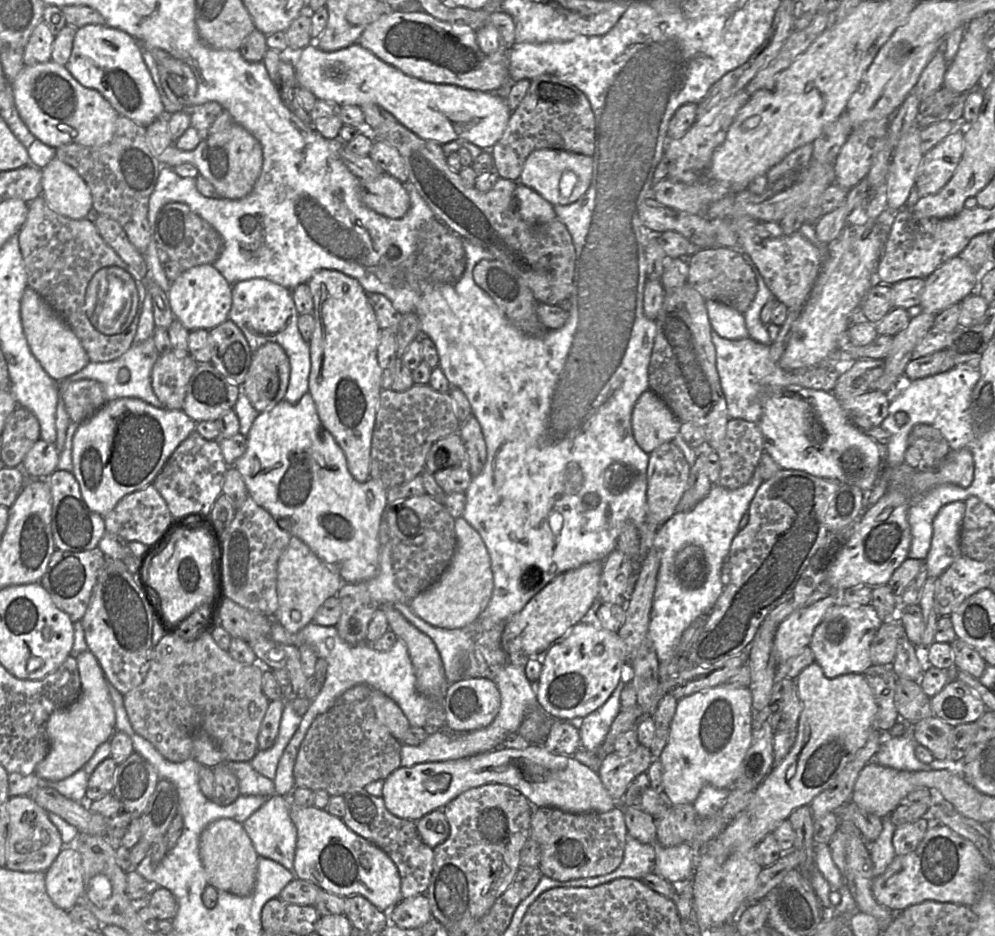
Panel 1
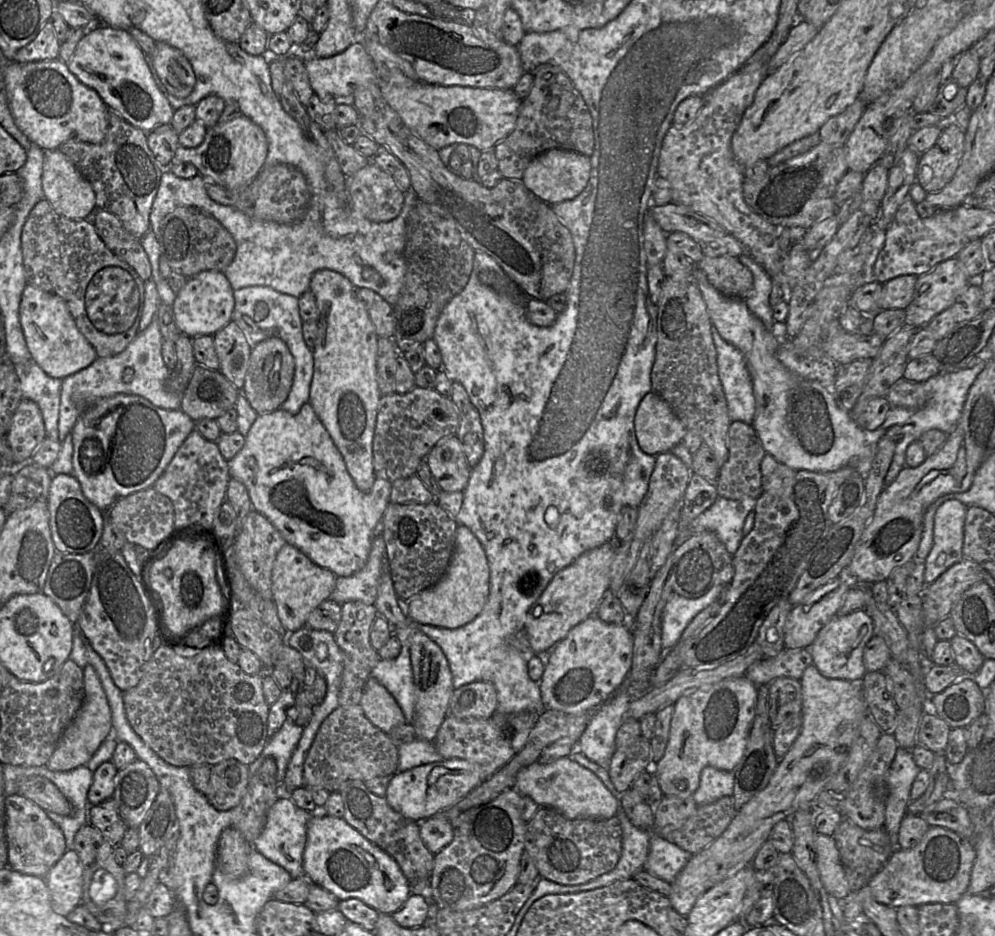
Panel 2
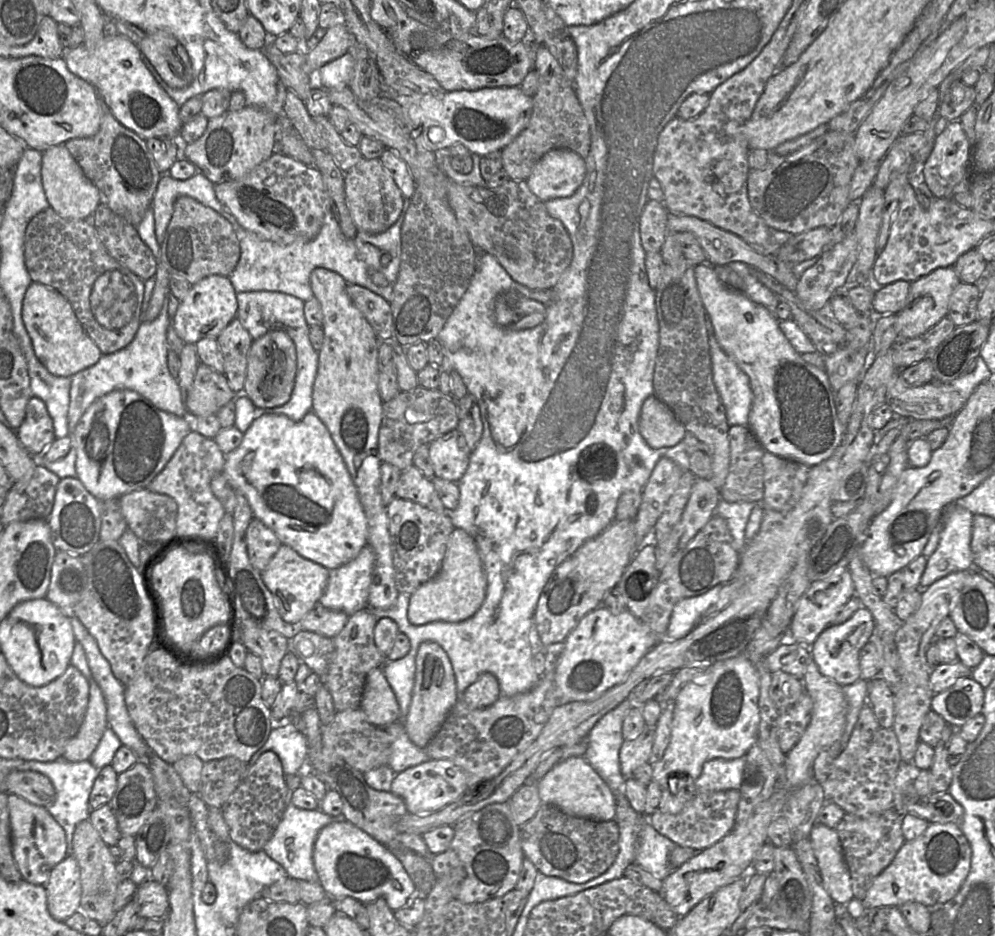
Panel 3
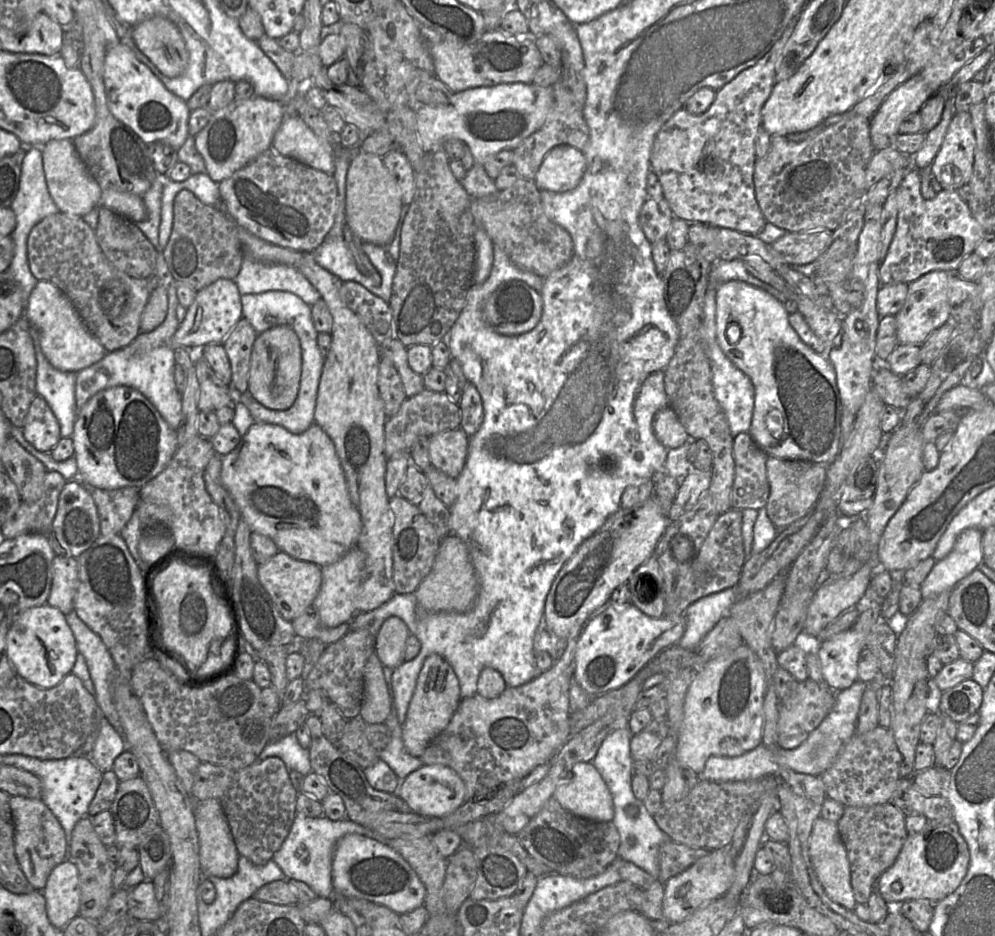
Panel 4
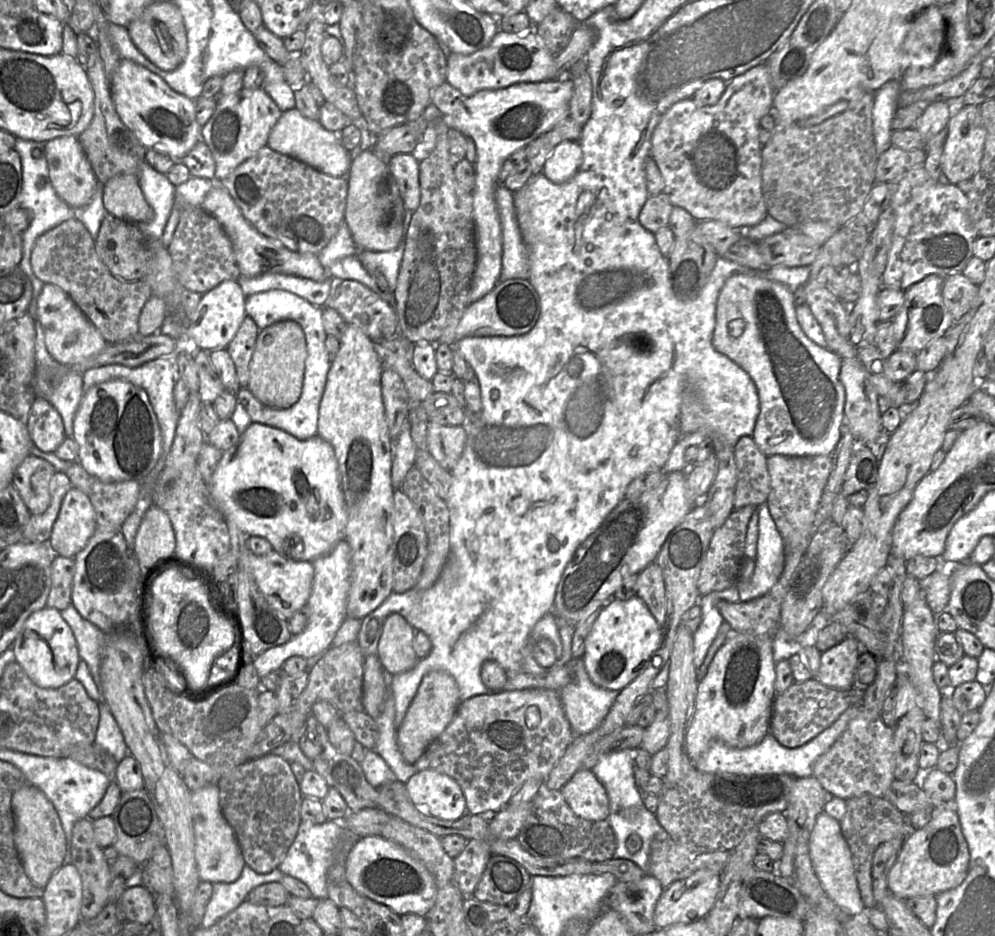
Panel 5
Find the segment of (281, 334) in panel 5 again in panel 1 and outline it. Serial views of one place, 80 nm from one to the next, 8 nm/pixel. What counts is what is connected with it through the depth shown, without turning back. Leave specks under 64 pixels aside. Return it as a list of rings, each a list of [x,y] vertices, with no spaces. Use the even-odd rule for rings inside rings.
[[[267,342],[252,353],[241,391],[261,413],[284,399],[289,377],[290,362],[284,349],[275,342]]]

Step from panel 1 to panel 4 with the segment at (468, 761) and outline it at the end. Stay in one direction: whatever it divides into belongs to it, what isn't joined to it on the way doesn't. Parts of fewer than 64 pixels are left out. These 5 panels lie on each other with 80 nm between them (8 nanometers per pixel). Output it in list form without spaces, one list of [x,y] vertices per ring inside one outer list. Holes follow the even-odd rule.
[[[578,762],[566,783],[558,786],[552,796],[561,806],[584,819],[612,821],[612,795],[599,772],[591,762]],[[433,764],[422,765],[399,783],[396,791],[407,808],[425,817],[443,817],[454,812],[465,802],[465,784],[450,767]]]

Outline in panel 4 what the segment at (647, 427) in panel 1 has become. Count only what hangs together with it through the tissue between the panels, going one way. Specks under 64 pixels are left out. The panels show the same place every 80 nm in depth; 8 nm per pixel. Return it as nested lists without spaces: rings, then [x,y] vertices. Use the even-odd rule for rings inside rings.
[[[669,406],[654,415],[652,429],[656,439],[667,449],[679,447],[690,439],[677,414]]]

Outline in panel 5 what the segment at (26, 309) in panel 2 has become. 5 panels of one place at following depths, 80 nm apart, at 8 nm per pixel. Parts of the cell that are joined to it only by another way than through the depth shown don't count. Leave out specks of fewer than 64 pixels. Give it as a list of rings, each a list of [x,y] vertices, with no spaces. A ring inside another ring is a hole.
[[[45,283],[36,300],[36,320],[42,325],[46,349],[59,364],[71,367],[106,348],[108,343],[98,329],[60,287]]]

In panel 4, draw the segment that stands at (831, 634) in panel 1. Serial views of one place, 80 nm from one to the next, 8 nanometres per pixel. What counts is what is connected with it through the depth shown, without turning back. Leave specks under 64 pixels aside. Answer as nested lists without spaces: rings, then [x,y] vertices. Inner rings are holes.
[[[880,598],[861,599],[855,606],[859,611],[855,624],[850,629],[838,633],[818,645],[816,654],[820,662],[824,683],[834,691],[845,690],[859,680],[858,660],[860,652],[866,647],[866,638],[871,627],[878,621],[883,620],[881,617],[881,601]]]

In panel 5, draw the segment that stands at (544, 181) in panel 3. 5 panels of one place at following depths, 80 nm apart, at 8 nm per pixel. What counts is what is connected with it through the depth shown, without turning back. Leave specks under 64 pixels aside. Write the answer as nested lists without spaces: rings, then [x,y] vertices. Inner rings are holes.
[[[562,141],[548,156],[542,174],[554,184],[564,184],[577,174],[582,161],[580,142]]]

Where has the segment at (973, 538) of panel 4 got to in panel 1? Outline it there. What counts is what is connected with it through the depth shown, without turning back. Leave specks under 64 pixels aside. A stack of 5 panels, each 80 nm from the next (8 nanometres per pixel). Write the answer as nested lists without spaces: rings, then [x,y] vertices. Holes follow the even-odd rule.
[[[965,503],[944,505],[933,520],[933,535],[925,567],[928,577],[938,578],[961,555],[959,540]]]

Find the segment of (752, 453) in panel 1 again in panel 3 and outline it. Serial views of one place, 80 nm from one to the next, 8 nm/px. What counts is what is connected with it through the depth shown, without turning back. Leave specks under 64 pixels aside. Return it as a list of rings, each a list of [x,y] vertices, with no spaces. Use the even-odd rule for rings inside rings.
[[[748,426],[729,428],[730,465],[727,477],[719,490],[720,498],[727,502],[751,502],[762,504],[764,496],[763,456],[766,452]]]

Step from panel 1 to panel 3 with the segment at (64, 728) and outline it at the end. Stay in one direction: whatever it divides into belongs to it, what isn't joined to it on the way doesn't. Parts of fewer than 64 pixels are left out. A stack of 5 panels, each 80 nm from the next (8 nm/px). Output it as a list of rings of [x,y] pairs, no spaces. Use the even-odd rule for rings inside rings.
[[[92,677],[88,682],[89,701],[83,723],[62,754],[62,758],[70,762],[89,760],[108,727],[107,706],[102,691]]]

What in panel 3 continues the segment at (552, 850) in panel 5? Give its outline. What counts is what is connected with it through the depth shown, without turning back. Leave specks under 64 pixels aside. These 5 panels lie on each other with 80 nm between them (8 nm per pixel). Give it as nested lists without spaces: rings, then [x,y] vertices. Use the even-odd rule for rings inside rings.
[[[542,805],[535,816],[521,827],[520,840],[524,857],[535,865],[539,874],[583,884],[605,873],[614,863],[619,851],[619,826],[615,818],[609,821],[579,818],[555,806]]]

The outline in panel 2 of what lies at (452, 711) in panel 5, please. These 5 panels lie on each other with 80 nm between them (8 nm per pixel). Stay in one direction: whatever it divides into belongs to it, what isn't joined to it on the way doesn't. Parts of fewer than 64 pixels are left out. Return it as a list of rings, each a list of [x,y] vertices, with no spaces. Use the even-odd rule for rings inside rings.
[[[419,629],[411,631],[409,650],[416,694],[415,715],[411,724],[417,739],[433,741],[449,713],[449,702],[454,690],[451,670],[440,646]]]

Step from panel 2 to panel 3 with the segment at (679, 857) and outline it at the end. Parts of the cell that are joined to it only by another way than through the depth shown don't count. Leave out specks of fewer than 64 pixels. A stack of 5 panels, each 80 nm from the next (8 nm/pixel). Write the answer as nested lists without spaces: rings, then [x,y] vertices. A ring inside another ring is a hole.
[[[646,816],[639,834],[634,863],[663,881],[673,870],[670,866],[669,855],[676,845],[658,833]]]

